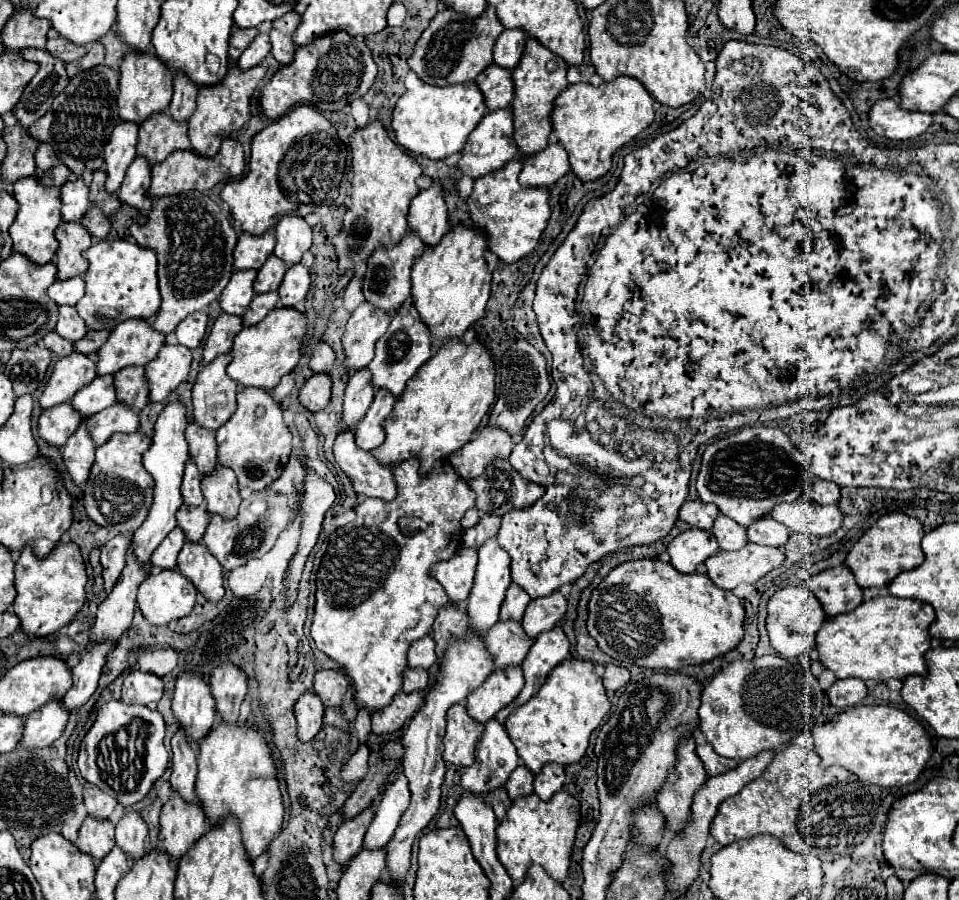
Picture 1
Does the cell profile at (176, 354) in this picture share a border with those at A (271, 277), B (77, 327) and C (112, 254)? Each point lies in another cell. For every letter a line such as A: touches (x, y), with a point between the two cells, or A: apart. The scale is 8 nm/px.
A: apart
B: apart
C: apart

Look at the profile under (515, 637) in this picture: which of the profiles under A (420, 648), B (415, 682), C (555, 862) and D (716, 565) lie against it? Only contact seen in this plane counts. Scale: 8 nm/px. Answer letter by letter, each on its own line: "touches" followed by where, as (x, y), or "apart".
A: apart
B: apart
C: apart
D: apart

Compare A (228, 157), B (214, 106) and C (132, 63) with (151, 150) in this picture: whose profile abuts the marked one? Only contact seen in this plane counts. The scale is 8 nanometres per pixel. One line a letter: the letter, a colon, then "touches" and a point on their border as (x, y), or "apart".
A: touches (170, 153)
B: touches (188, 136)
C: touches (153, 114)

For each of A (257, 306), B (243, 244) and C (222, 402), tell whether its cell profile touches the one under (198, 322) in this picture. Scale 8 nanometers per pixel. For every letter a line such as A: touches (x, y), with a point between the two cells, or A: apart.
A: apart
B: apart
C: apart

